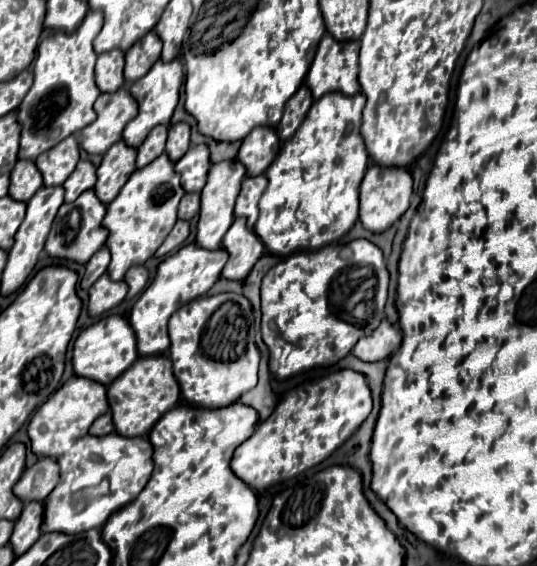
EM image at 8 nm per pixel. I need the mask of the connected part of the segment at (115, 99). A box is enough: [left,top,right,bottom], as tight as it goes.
[81,86,139,154]

